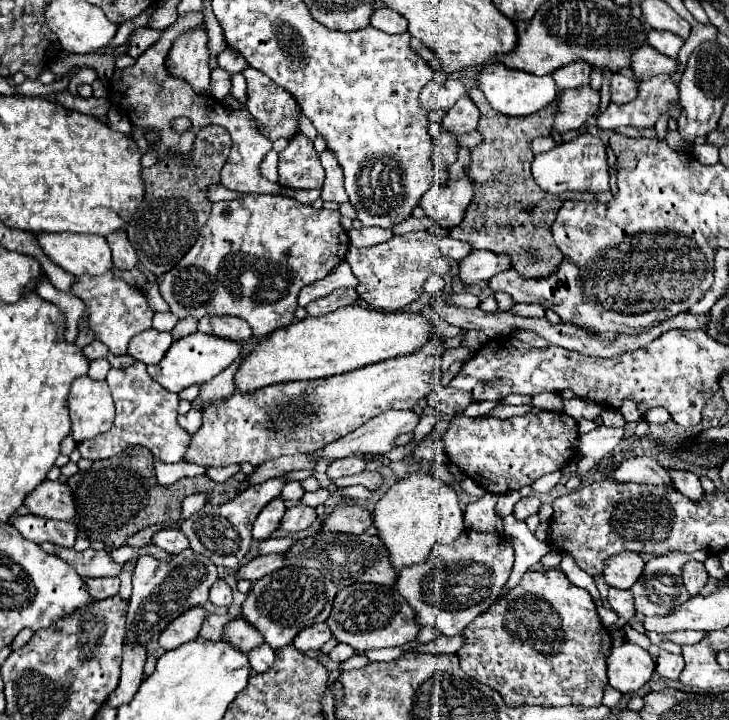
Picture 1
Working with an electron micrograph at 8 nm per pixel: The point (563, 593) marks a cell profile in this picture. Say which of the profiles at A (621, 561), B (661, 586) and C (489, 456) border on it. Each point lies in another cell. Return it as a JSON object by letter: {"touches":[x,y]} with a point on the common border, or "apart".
{"A":"apart","B":"apart","C":"apart"}

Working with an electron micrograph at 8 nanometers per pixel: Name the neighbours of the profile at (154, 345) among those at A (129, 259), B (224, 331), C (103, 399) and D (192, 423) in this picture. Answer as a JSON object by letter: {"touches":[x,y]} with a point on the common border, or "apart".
{"A":"apart","B":"apart","C":"apart","D":"apart"}

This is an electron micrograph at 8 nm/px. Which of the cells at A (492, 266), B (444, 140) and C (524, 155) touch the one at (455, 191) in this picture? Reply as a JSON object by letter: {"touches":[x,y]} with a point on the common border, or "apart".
{"A":"apart","B":{"touches":[456,158]},"C":{"touches":[472,189]}}

